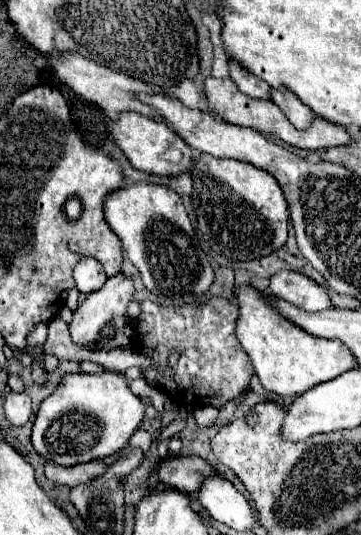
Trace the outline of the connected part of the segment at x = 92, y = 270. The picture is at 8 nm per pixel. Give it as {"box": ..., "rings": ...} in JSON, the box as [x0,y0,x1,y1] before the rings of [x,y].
{"box":[73,258,107,294],"rings":[[[83,258],[75,266],[73,276],[75,276],[75,282],[77,282],[77,290],[81,294],[91,294],[91,292],[99,290],[107,280],[103,268],[99,266],[99,262],[95,262],[95,258]]]}

